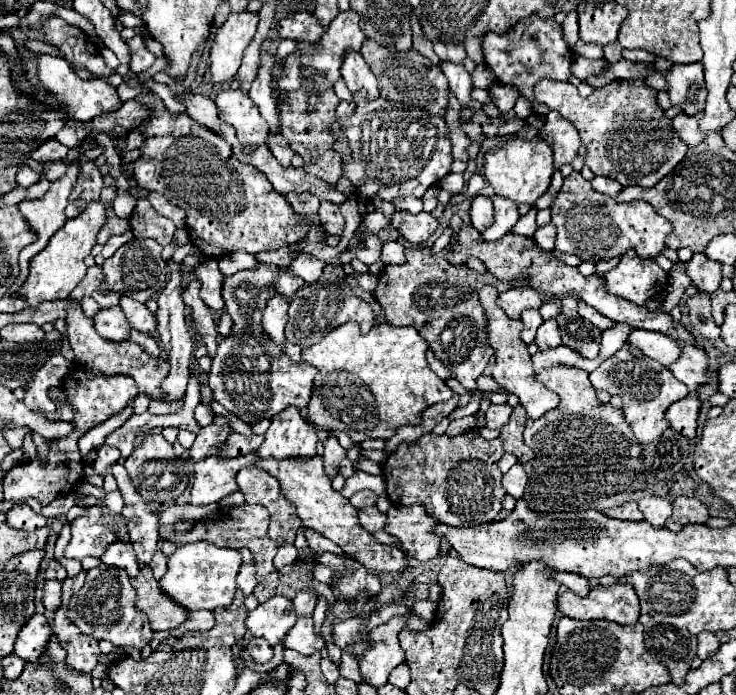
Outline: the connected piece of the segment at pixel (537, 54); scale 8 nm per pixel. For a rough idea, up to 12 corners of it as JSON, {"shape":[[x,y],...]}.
{"shape":[[536,14],[486,34],[486,66],[536,114],[534,84],[568,80],[574,52],[556,20]]}

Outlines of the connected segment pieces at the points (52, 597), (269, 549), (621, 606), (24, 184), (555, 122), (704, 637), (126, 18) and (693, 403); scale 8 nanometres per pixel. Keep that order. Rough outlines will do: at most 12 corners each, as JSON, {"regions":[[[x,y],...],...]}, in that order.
{"regions":[[[46,580],[42,602],[48,612],[60,606],[62,582]],[[260,504],[220,508],[192,530],[162,540],[178,546],[204,540],[254,554],[256,578],[276,572],[278,544]],[[632,584],[596,586],[580,598],[558,596],[564,616],[636,624]],[[28,164],[18,168],[16,188],[30,188],[40,180]],[[552,110],[538,138],[552,146],[556,170],[572,164],[578,130]],[[712,632],[698,634],[698,656],[710,658],[720,640]],[[120,12],[122,26],[146,36],[146,28],[138,16]],[[686,396],[666,410],[672,430],[688,440],[696,436],[700,402]]]}

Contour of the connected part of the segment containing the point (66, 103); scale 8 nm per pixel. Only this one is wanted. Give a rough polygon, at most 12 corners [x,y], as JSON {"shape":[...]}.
{"shape":[[34,54],[38,80],[74,120],[118,110],[108,78],[82,80],[60,56]]}

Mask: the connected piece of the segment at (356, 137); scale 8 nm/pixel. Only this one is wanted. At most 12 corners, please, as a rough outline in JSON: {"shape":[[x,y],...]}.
{"shape":[[354,94],[336,120],[360,198],[422,198],[450,172],[444,118]]}

